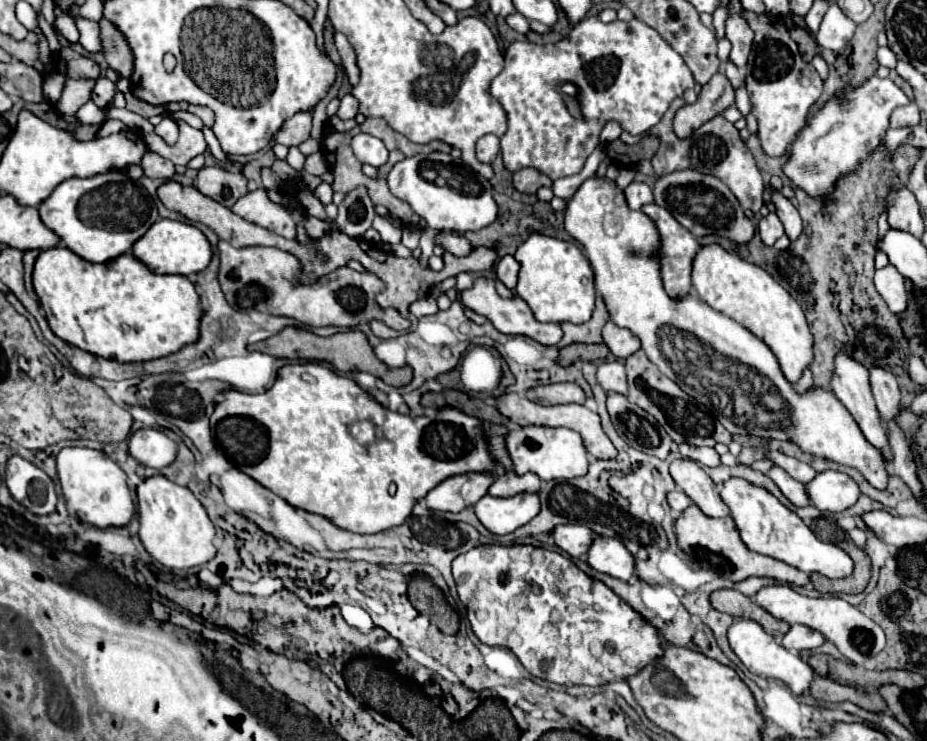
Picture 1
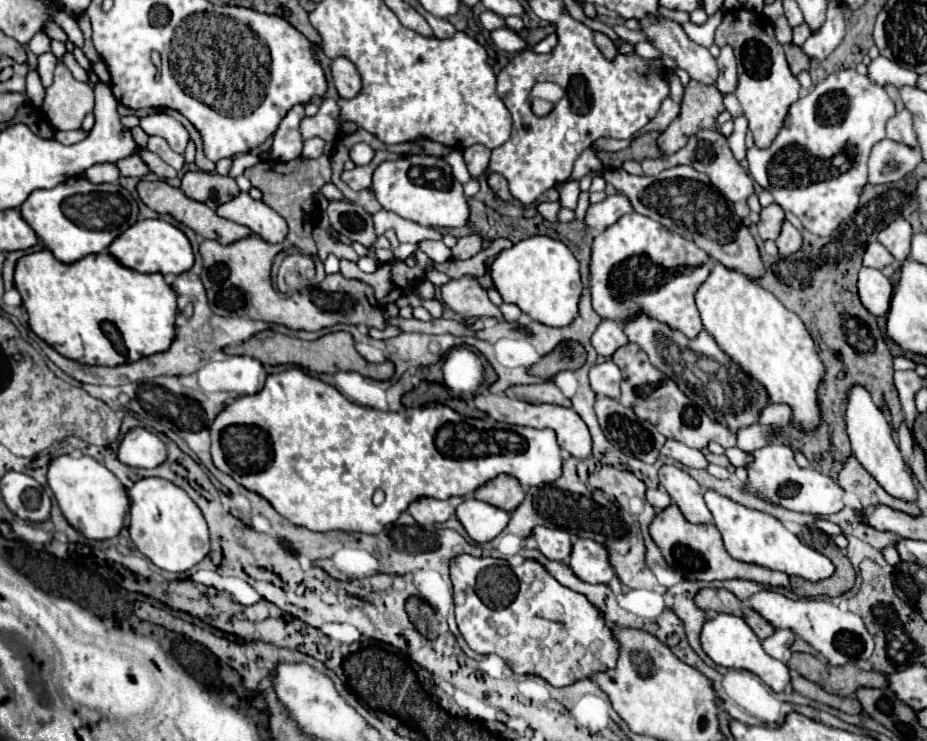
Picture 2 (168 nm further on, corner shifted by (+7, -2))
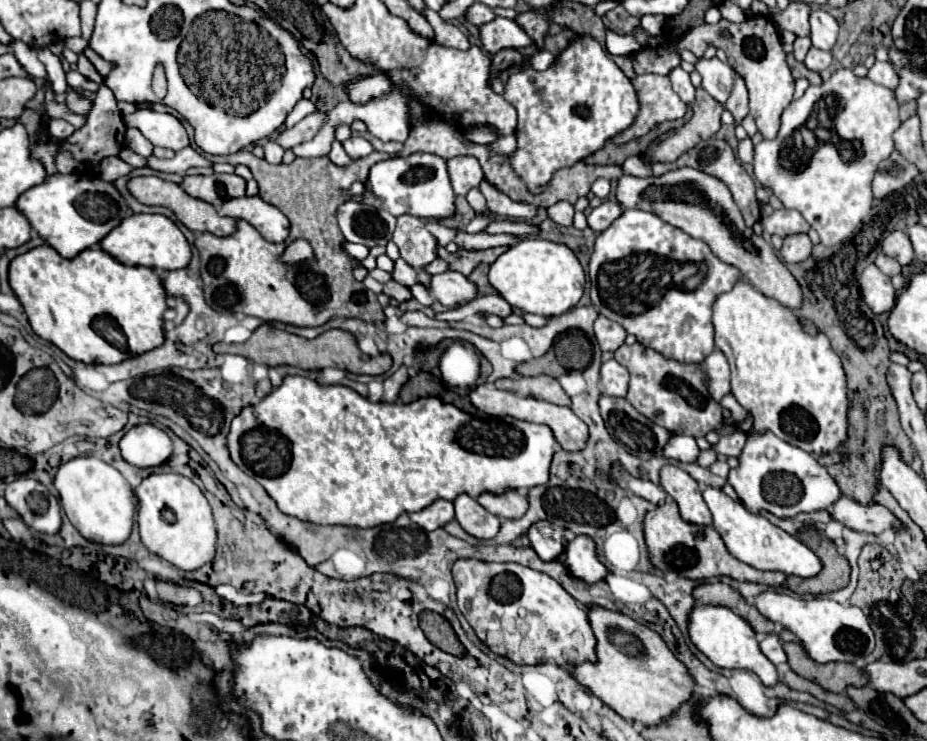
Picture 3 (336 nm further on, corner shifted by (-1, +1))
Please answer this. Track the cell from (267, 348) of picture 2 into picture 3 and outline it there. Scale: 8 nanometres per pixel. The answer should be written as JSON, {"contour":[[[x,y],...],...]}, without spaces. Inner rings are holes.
{"contour":[[[263,324],[253,332],[253,336],[247,342],[243,342],[243,344],[219,342],[213,346],[213,350],[219,354],[239,354],[239,356],[245,356],[253,362],[267,364],[267,366],[289,364],[289,366],[297,366],[303,370],[323,370],[323,368],[329,368],[335,364],[337,368],[343,368],[343,370],[353,372],[353,374],[377,376],[377,374],[385,374],[391,368],[391,356],[389,354],[381,354],[377,358],[365,356],[357,346],[355,336],[351,332],[345,332],[345,330],[327,330],[321,336],[307,340],[307,338],[297,336],[297,334],[289,334],[285,330],[269,328],[269,324]]]}

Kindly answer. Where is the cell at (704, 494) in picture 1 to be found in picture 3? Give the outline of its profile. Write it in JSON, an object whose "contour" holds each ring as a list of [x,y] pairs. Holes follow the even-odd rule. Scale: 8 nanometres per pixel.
{"contour":[[[675,464],[663,466],[661,486],[679,504],[679,512],[685,522],[703,526],[709,526],[713,522],[713,518],[709,516],[709,508],[705,508],[705,500],[701,496],[697,480],[691,478],[685,470],[681,470]]]}

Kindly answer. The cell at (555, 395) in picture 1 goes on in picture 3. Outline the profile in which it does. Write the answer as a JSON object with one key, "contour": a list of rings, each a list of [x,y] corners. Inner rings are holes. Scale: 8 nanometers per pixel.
{"contour":[[[515,376],[515,378],[501,378],[495,382],[497,388],[501,390],[509,390],[515,392],[517,396],[533,396],[551,404],[559,404],[559,406],[569,406],[571,398],[565,394],[565,390],[561,388],[561,384],[551,378],[551,376],[533,376],[533,378],[525,378],[525,376]]]}

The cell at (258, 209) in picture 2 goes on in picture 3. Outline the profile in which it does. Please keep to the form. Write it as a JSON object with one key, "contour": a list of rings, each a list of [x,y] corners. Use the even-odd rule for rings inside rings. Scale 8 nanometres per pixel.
{"contour":[[[243,196],[227,200],[219,214],[249,222],[269,242],[283,242],[289,236],[287,216],[273,204],[265,202],[261,196]]]}

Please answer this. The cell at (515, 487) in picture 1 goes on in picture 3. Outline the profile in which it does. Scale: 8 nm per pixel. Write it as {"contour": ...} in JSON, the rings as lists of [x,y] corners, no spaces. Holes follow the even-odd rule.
{"contour":[[[505,490],[501,494],[483,492],[477,498],[477,502],[499,518],[521,518],[529,508],[527,496],[521,494],[519,490]]]}

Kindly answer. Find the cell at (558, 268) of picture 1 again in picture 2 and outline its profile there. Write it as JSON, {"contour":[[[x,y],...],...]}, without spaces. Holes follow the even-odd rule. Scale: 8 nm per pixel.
{"contour":[[[537,235],[515,243],[495,257],[489,275],[505,303],[515,303],[523,313],[543,325],[565,327],[577,317],[577,303],[583,291],[579,263],[567,245],[557,239]]]}

